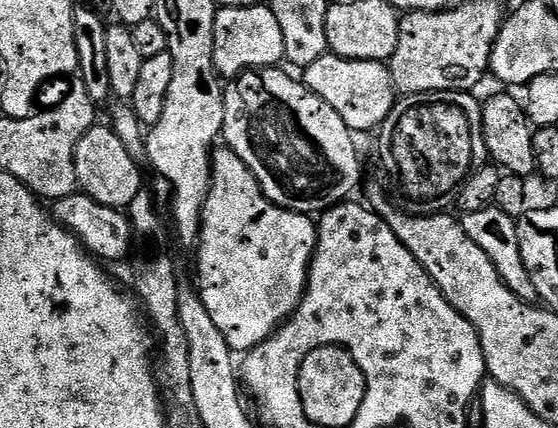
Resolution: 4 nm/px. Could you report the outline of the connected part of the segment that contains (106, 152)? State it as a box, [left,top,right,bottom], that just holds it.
[75,124,144,208]

